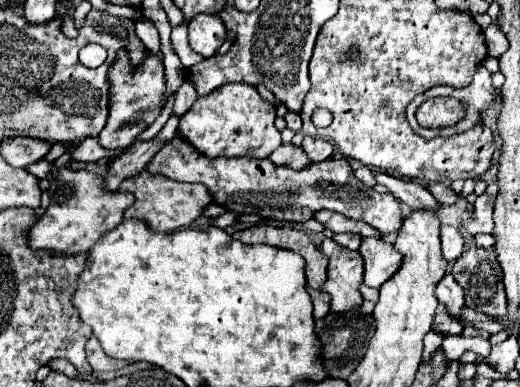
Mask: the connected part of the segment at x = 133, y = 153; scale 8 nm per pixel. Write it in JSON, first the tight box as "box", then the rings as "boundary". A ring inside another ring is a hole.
{"box":[104,114,182,190],"boundary":[[[176,114],[170,116],[170,120],[164,124],[164,128],[152,140],[144,140],[144,142],[140,140],[140,142],[132,144],[120,158],[116,158],[110,164],[108,174],[104,176],[106,178],[106,186],[110,190],[118,190],[122,180],[144,172],[146,164],[150,164],[150,160],[160,152],[160,148],[164,144],[168,144],[176,136],[176,128],[178,128],[180,118],[182,116],[176,116]]]}

